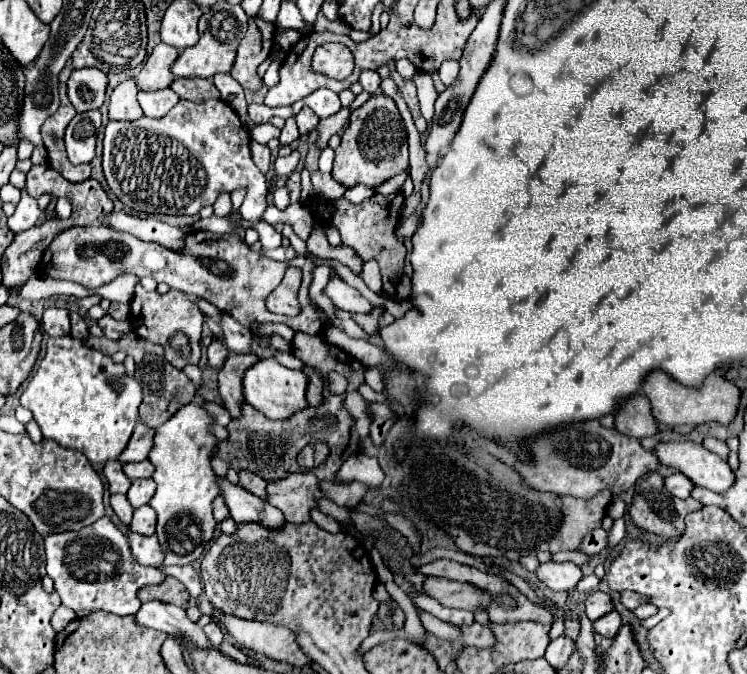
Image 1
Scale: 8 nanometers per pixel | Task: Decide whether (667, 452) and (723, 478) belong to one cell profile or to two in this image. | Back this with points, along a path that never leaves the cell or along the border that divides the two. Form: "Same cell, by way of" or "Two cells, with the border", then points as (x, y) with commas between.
Same cell, by way of (698, 468)

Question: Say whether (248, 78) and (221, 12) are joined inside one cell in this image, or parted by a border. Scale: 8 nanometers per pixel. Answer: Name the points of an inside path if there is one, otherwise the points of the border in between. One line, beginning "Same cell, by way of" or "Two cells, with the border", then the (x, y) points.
Two cells, with the border (229, 73), (233, 64), (235, 64), (237, 50), (239, 49), (242, 37), (245, 37), (246, 29), (248, 29), (248, 18)

